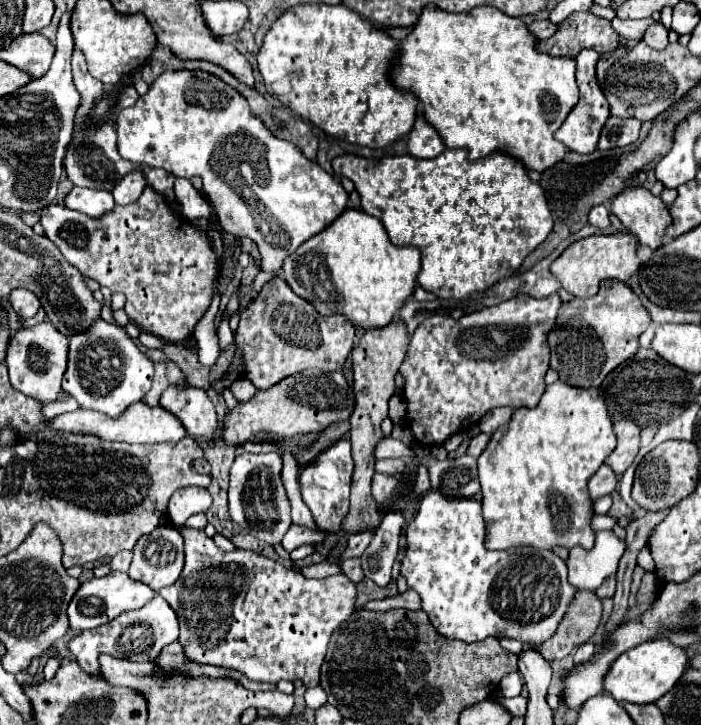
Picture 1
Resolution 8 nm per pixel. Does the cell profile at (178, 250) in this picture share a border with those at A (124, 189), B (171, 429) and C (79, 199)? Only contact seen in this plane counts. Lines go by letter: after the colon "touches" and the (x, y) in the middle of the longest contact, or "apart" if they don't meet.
A: touches (133, 201)
B: apart
C: touches (85, 213)

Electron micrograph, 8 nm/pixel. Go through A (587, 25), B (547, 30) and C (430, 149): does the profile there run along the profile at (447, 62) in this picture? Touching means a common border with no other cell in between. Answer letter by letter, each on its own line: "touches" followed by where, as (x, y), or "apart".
A: touches (552, 55)
B: touches (532, 32)
C: touches (434, 129)

